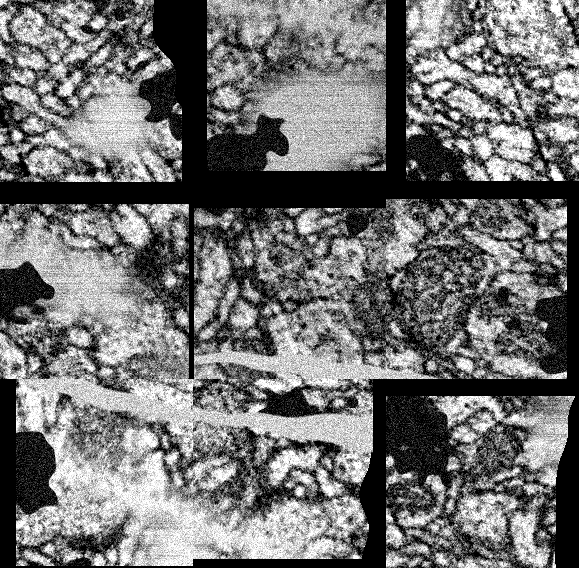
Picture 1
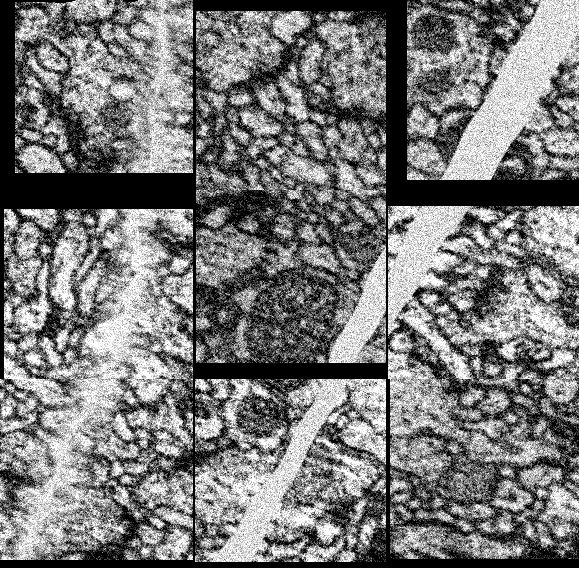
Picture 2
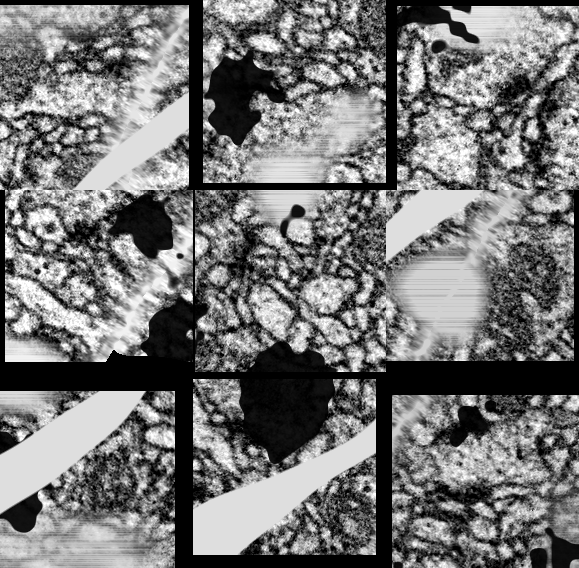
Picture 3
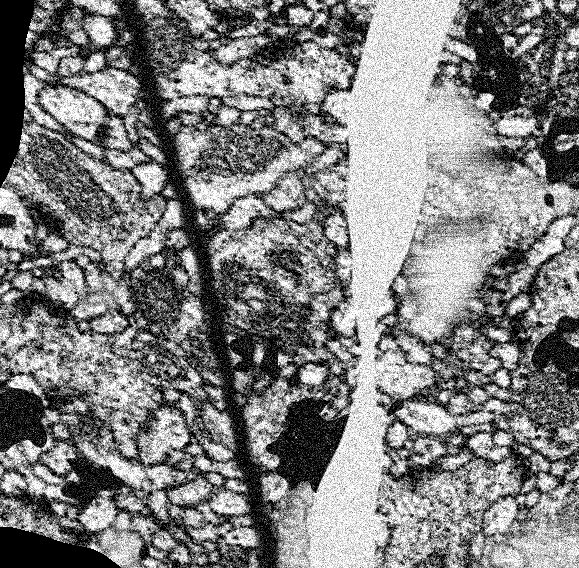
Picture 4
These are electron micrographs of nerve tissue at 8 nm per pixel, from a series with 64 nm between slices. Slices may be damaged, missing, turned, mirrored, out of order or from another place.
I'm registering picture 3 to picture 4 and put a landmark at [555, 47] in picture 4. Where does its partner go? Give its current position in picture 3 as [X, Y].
[134, 448]

